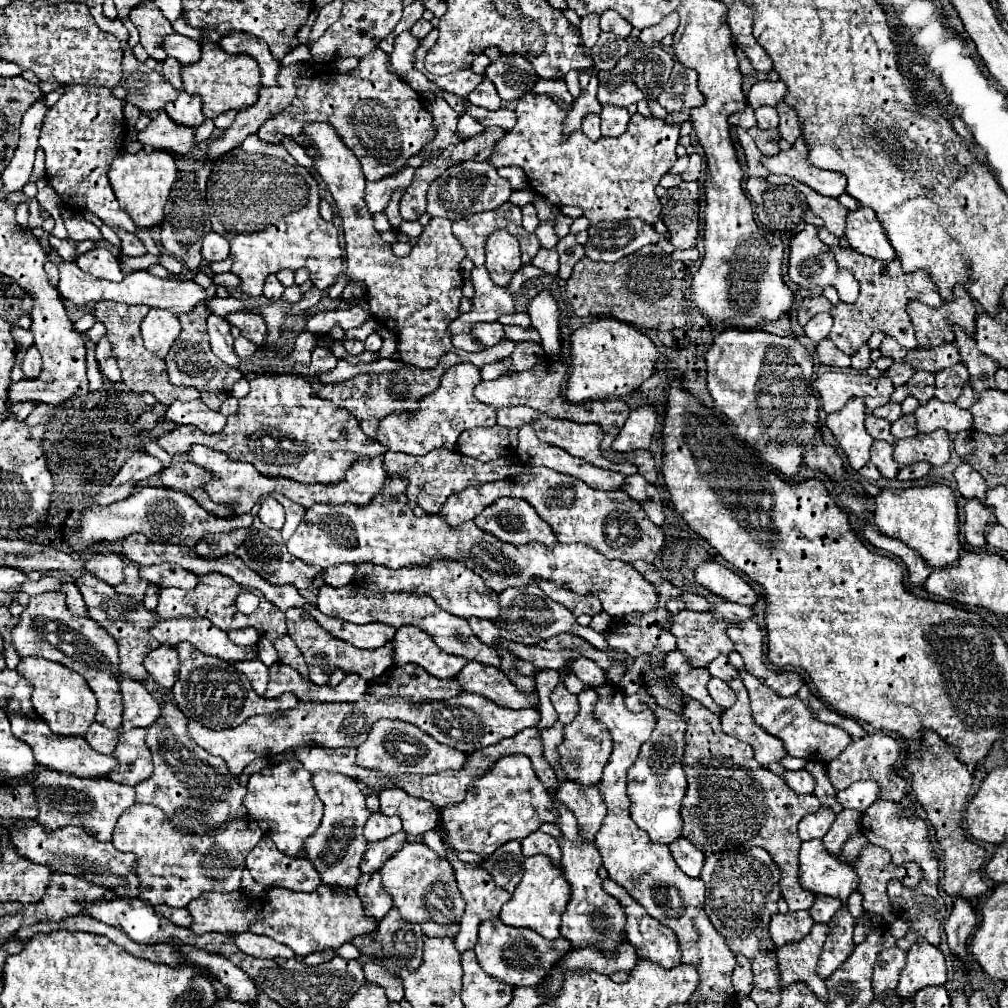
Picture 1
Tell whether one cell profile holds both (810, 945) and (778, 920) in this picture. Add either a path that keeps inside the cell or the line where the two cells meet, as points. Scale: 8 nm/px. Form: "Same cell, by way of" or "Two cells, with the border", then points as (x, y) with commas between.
Two cells, with the border (777, 948), (802, 941), (813, 929), (815, 922)

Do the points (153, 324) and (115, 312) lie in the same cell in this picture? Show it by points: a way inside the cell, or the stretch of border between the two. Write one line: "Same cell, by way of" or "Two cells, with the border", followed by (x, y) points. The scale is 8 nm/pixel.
Two cells, with the border (150, 308), (150, 312), (141, 324), (143, 344), (150, 353), (164, 358)

